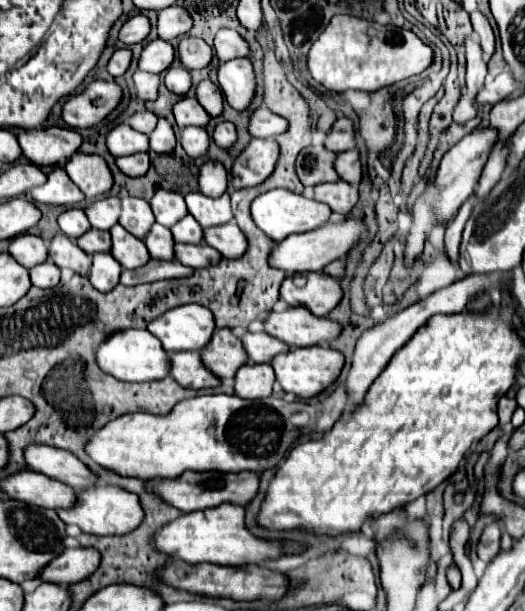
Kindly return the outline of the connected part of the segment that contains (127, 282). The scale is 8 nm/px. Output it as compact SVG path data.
M149 260L145 266L135 270L123 270L121 284L123 286L139 286L157 280L171 280L171 278L185 278L191 276L195 270L183 266L179 260Z

